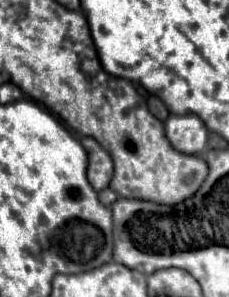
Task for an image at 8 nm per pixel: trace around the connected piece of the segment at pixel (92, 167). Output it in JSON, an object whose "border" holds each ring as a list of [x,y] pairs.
{"border":[[[83,137],[81,145],[89,153],[89,183],[93,189],[103,191],[109,187],[111,177],[113,177],[113,159],[111,155],[91,137]]]}

